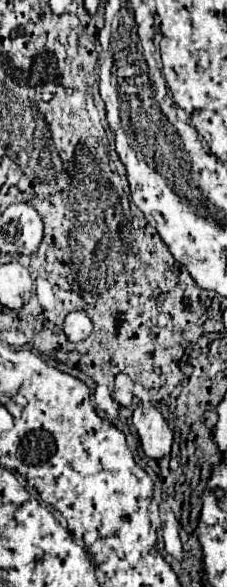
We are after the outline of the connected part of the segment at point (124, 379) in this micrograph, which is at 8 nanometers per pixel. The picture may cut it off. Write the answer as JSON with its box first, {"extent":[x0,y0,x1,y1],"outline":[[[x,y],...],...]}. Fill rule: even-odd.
{"extent":[113,373,133,407],"outline":[[[119,373],[119,375],[115,377],[113,397],[115,397],[115,401],[117,401],[119,405],[123,405],[123,407],[131,405],[131,401],[133,401],[133,381],[131,381],[125,373]]]}

